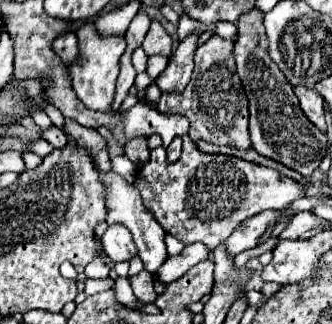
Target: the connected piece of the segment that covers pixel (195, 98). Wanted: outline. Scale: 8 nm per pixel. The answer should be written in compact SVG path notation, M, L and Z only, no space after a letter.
M214 35L210 41L202 43L194 55L194 73L190 83L182 93L162 95L158 105L146 101L152 109L160 113L182 115L190 121L190 137L192 141L208 141L214 145L232 145L238 149L250 149L250 135L248 135L248 99L242 89L240 77L236 75L234 63L234 41L222 39Z

